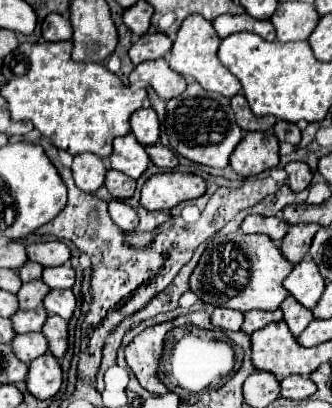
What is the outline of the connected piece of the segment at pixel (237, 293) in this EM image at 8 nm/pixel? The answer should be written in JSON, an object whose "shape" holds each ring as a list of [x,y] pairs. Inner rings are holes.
{"shape":[[[215,234],[191,274],[191,290],[205,302],[223,308],[249,310],[277,310],[289,296],[283,280],[291,274],[293,264],[283,256],[281,248],[267,234]]]}

